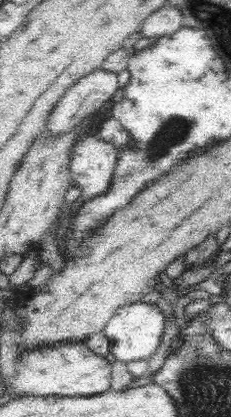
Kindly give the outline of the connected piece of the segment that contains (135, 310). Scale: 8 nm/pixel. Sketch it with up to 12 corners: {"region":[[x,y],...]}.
{"region":[[117,308],[102,332],[117,362],[148,361],[162,342],[159,308]]}

